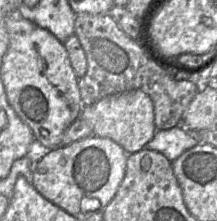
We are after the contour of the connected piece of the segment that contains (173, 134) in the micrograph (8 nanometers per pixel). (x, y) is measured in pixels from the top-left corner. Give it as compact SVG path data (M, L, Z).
M178 125L168 130L157 130L145 149L163 154L170 162L175 161L188 149L200 144L196 134Z

